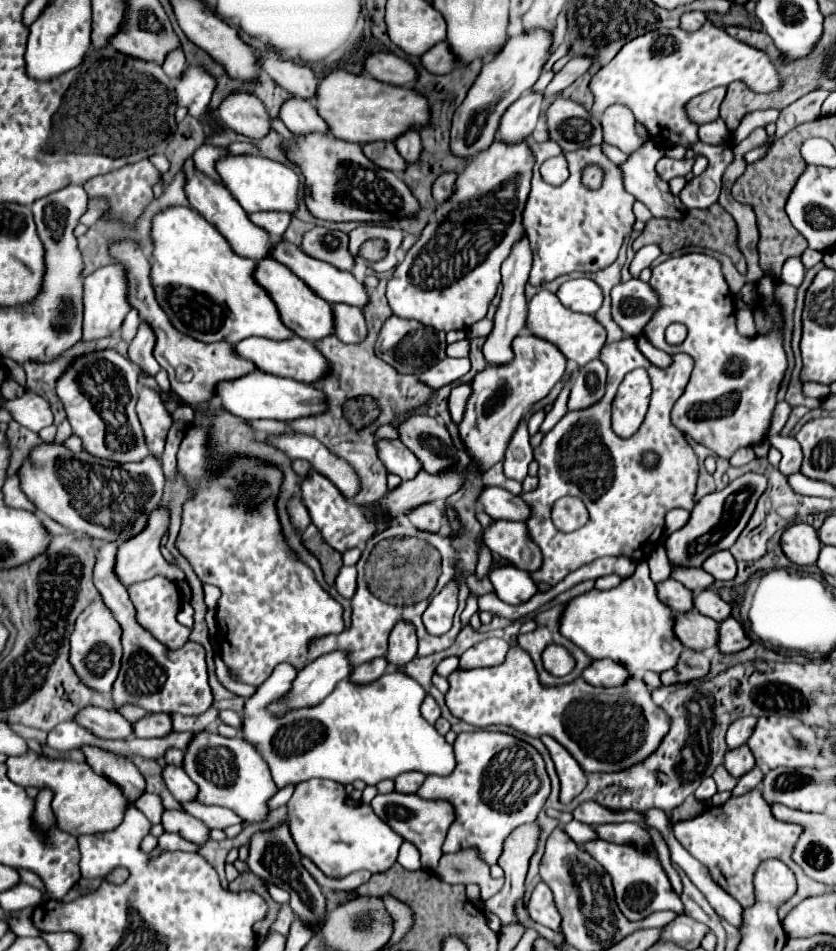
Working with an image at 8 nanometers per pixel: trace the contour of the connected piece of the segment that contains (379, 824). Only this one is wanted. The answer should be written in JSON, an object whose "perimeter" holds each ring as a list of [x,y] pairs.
{"perimeter":[[[306,780],[300,782],[288,802],[288,824],[290,824],[290,834],[298,846],[298,850],[308,856],[328,878],[344,878],[350,872],[356,870],[368,870],[372,874],[384,872],[386,868],[390,868],[396,858],[398,858],[398,850],[404,842],[402,836],[398,836],[392,828],[388,828],[388,824],[384,820],[380,820],[372,806],[368,804],[358,804],[358,806],[350,806],[346,802],[346,792],[344,786],[332,780]]]}

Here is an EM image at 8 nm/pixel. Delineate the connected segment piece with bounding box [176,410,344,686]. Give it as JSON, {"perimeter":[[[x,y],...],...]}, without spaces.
{"perimeter":[[[196,410],[194,420],[186,424],[180,442],[178,472],[194,492],[184,502],[176,548],[190,562],[202,582],[214,584],[222,592],[216,606],[218,646],[230,676],[244,684],[260,686],[280,662],[288,662],[298,670],[304,668],[304,662],[300,662],[302,648],[314,636],[340,634],[344,630],[342,606],[318,584],[314,572],[296,558],[282,534],[276,500],[280,496],[284,472],[276,464],[250,456],[238,456],[220,468],[212,468],[210,426],[212,418],[206,412]]]}

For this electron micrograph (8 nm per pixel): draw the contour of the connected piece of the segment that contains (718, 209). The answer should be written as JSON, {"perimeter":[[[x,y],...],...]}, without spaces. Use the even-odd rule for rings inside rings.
{"perimeter":[[[716,202],[706,210],[688,210],[690,218],[686,216],[682,222],[674,222],[674,220],[662,220],[662,218],[652,218],[648,220],[644,232],[634,240],[634,250],[640,250],[646,244],[658,244],[662,248],[664,254],[672,254],[678,248],[684,246],[696,246],[698,240],[702,248],[710,248],[710,250],[726,250],[726,256],[730,256],[730,260],[734,262],[734,266],[738,268],[738,272],[746,272],[746,258],[738,248],[738,226],[734,222],[734,218]],[[708,240],[708,246],[706,246]]]}

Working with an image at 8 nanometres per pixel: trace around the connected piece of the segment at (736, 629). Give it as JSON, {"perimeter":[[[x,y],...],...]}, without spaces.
{"perimeter":[[[728,618],[720,622],[720,638],[718,638],[718,650],[724,654],[734,654],[740,650],[746,650],[752,644],[752,640],[746,636],[746,630],[742,622],[736,618]]]}

